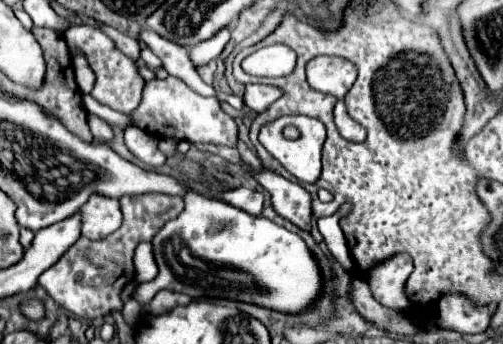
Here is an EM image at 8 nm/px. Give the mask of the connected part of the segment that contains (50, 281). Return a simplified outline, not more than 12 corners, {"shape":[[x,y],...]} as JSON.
{"shape":[[123,196],[123,224],[79,238],[39,276],[79,318],[121,310],[133,252],[183,200]]}

